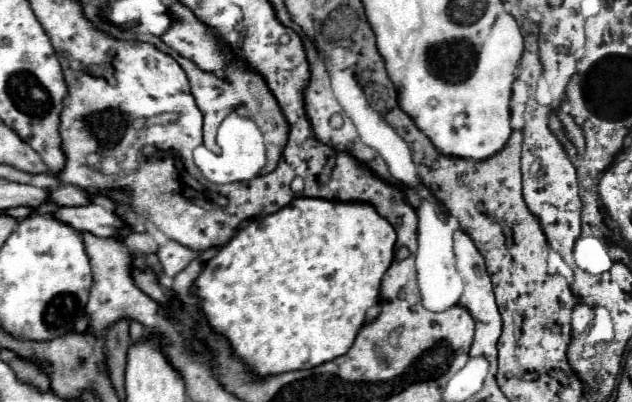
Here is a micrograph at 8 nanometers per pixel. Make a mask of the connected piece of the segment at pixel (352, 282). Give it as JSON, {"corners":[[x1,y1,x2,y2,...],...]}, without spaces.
{"corners":[[296,197,286,209,280,209,278,213,272,213,266,217,252,219,248,227,240,229,232,237,232,241,220,247,218,255,212,257,204,265,204,271,196,281,196,293,202,297,202,309,208,317,208,323,218,333,224,333,230,339,234,353,242,357,256,375,266,377,266,375,276,375,276,373,286,373,286,371,310,369,320,363,332,361,340,355,346,355,350,351,360,327,366,321,366,311,374,307,380,299,382,277,386,269,390,267,390,263,394,261,394,245,396,245,394,227,382,215,378,215,378,211,372,205,346,205,346,201,322,201,316,197]]}

